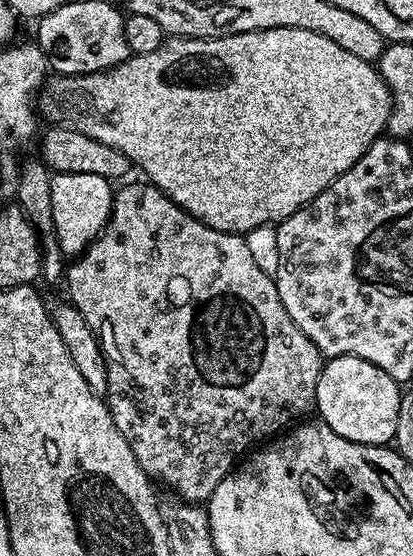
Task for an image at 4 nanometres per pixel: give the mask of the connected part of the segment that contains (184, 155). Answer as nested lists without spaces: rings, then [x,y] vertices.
[[[277,27],[276,29],[262,29],[256,33],[238,33],[237,35],[225,35],[224,37],[171,37],[164,40],[164,43],[157,51],[151,51],[149,55],[134,55],[127,58],[120,65],[113,66],[106,73],[86,73],[80,77],[64,77],[62,75],[54,78],[56,81],[50,82],[51,94],[47,97],[47,109],[51,112],[52,122],[70,123],[74,128],[80,129],[85,135],[89,135],[89,139],[97,139],[97,143],[105,143],[105,147],[113,147],[117,151],[121,151],[121,155],[125,155],[131,161],[132,166],[136,170],[143,169],[143,173],[150,184],[156,185],[159,190],[164,193],[173,203],[177,203],[189,215],[193,215],[201,223],[205,223],[209,227],[213,227],[217,231],[225,231],[226,233],[238,233],[246,235],[250,229],[256,229],[262,225],[274,226],[276,223],[283,221],[289,215],[293,215],[301,207],[305,207],[313,198],[321,191],[325,191],[325,187],[329,187],[335,180],[345,171],[349,171],[349,167],[353,167],[353,163],[357,163],[357,159],[361,159],[361,155],[365,155],[365,151],[369,151],[369,147],[374,141],[380,140],[384,136],[387,121],[391,117],[391,89],[383,81],[383,76],[379,74],[378,68],[372,62],[361,59],[357,55],[353,55],[353,51],[345,51],[345,47],[337,47],[337,43],[333,43],[333,39],[329,39],[325,35],[317,35],[317,31],[305,31],[304,29],[294,29],[293,27]]]

